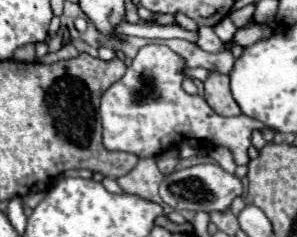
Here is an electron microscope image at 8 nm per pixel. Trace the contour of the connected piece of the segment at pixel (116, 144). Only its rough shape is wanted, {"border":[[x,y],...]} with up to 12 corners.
{"border":[[144,45],[101,96],[104,147],[216,147],[246,165],[260,121],[182,89],[186,61]]}

